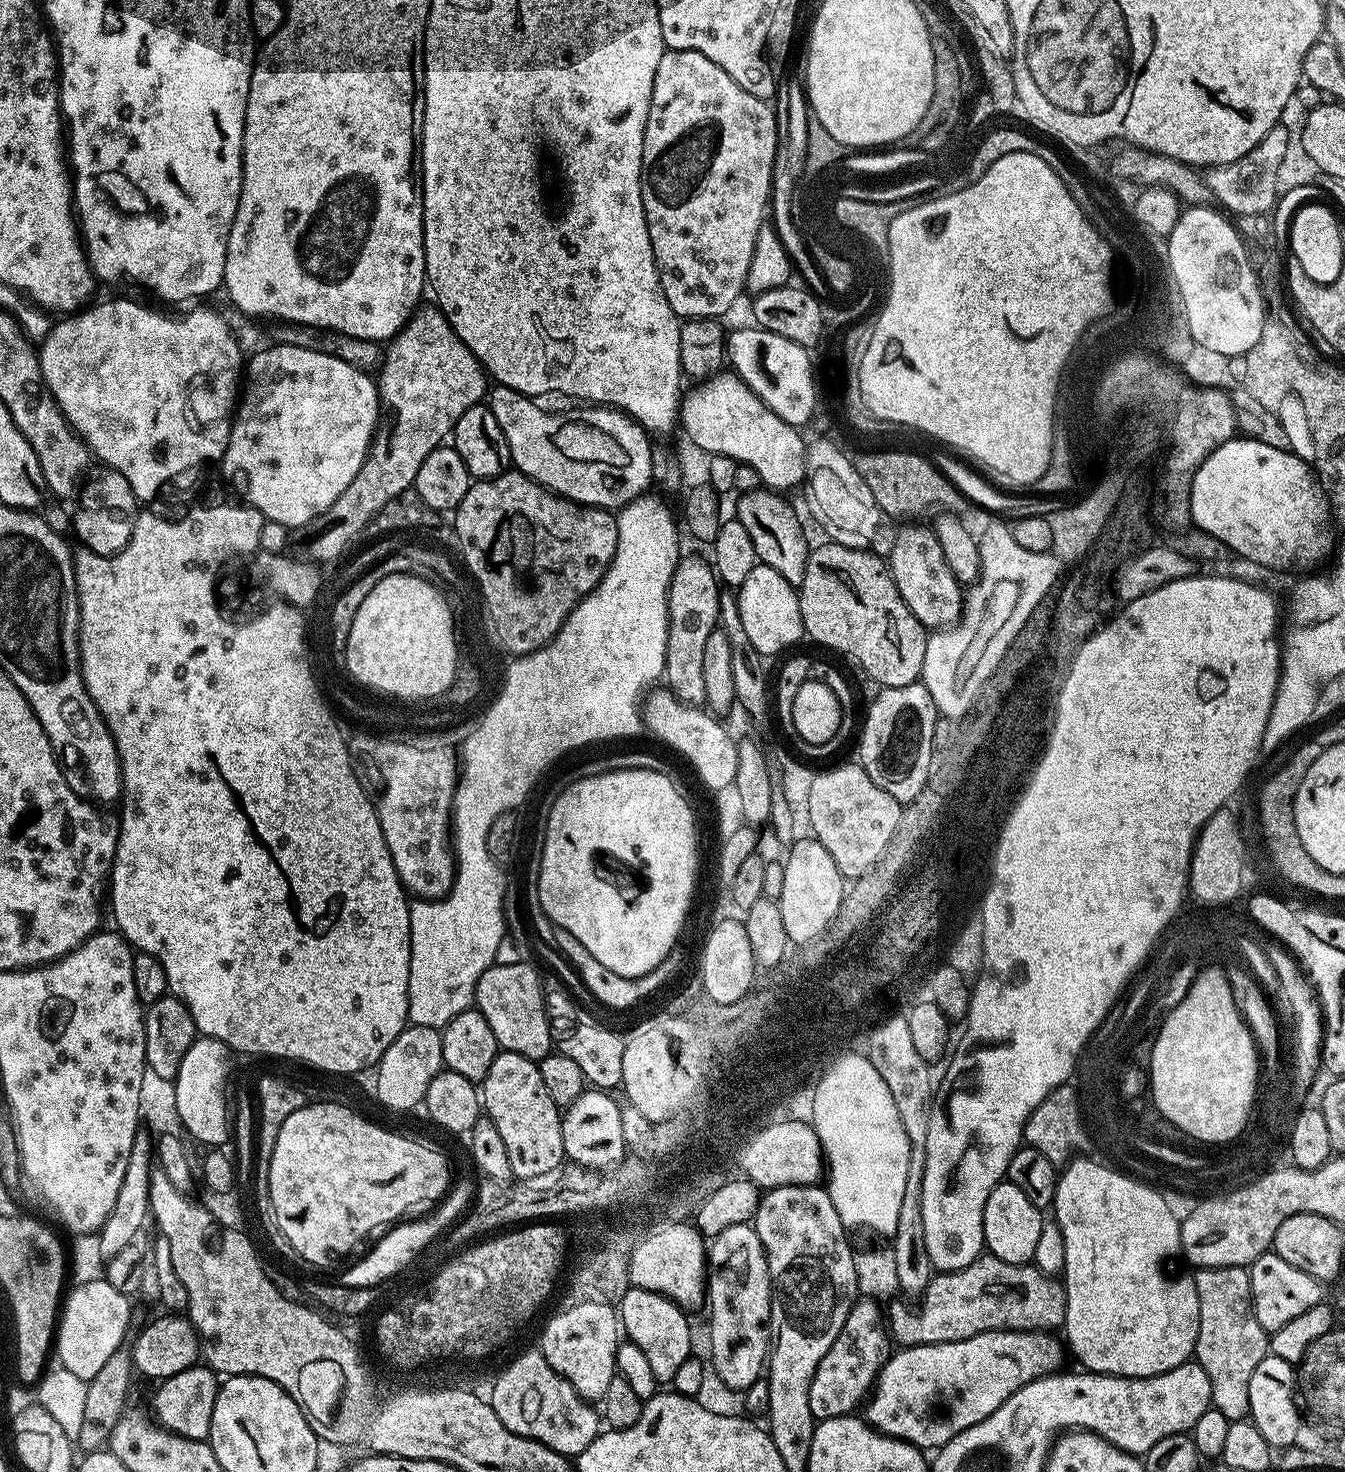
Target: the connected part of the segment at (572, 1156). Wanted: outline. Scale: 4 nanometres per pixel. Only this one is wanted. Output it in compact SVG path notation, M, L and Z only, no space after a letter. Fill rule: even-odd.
M586 1090L563 1109L560 1130L564 1154L569 1161L588 1170L608 1170L621 1163L619 1152L625 1151L622 1132L621 1105L611 1100L604 1090Z

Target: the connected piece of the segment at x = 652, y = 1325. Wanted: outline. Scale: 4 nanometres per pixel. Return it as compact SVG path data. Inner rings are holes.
M629 1288L625 1297L618 1303L618 1320L627 1339L643 1354L650 1370L654 1370L657 1382L670 1382L682 1366L686 1349L684 1349L684 1316L685 1311L672 1303L659 1292Z

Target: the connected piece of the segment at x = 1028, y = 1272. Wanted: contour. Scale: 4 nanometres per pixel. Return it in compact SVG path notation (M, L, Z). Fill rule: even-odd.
M981 1254L961 1272L929 1279L920 1305L911 1339L918 1344L941 1344L974 1338L983 1332L1059 1329L1066 1314L1066 1294L1055 1275L1041 1272L1031 1263L1011 1264Z

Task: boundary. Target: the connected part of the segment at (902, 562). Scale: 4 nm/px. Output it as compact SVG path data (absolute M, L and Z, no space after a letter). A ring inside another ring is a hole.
M904 528L897 534L892 549L886 555L888 571L892 573L892 581L898 586L898 594L904 599L914 618L918 618L918 622L928 630L932 630L942 620L955 616L956 593L961 590L940 543L936 532L927 532L924 528Z

